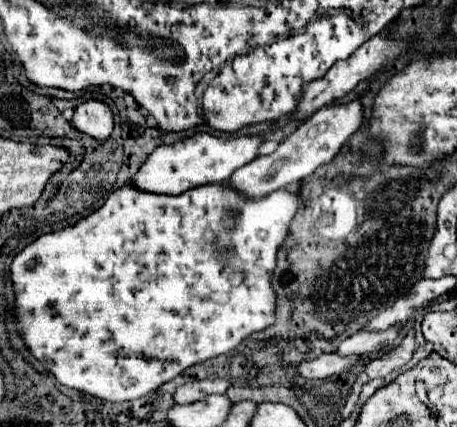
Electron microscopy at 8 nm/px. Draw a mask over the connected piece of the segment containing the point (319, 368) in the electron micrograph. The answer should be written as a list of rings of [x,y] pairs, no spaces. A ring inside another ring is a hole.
[[[326,353],[326,355],[320,355],[318,359],[302,361],[298,365],[298,373],[302,373],[302,377],[306,377],[306,379],[326,379],[332,375],[346,373],[348,369],[358,365],[360,359],[362,359],[360,355],[342,357],[338,353]]]

